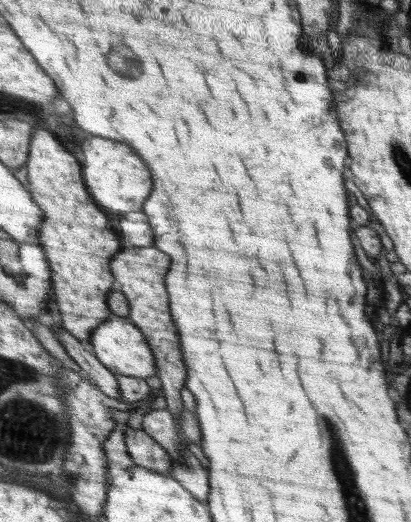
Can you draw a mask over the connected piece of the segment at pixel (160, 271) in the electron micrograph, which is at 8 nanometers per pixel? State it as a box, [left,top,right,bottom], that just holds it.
[112,246,186,435]

